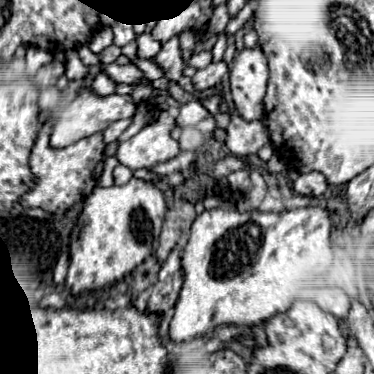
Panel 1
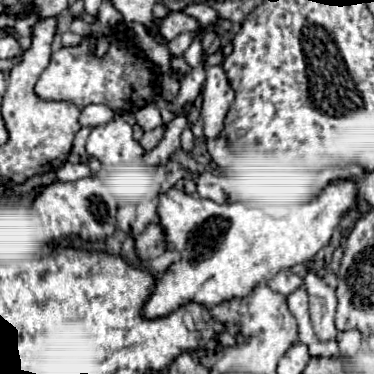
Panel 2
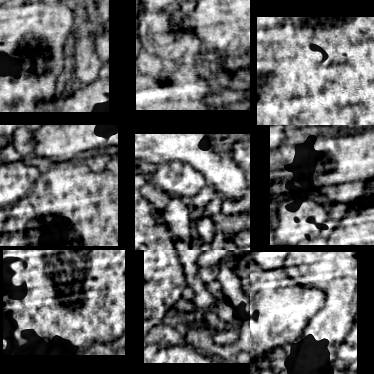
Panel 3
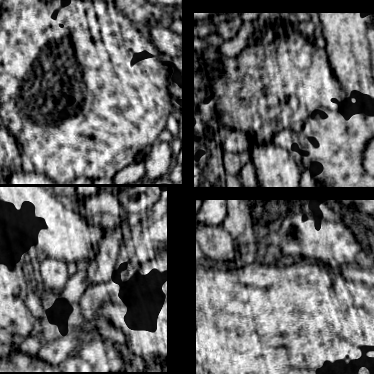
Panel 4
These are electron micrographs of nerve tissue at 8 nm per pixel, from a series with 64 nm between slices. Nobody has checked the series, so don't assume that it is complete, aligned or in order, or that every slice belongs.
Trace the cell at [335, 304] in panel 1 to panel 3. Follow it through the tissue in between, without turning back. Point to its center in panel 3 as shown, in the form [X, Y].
[148, 62]

